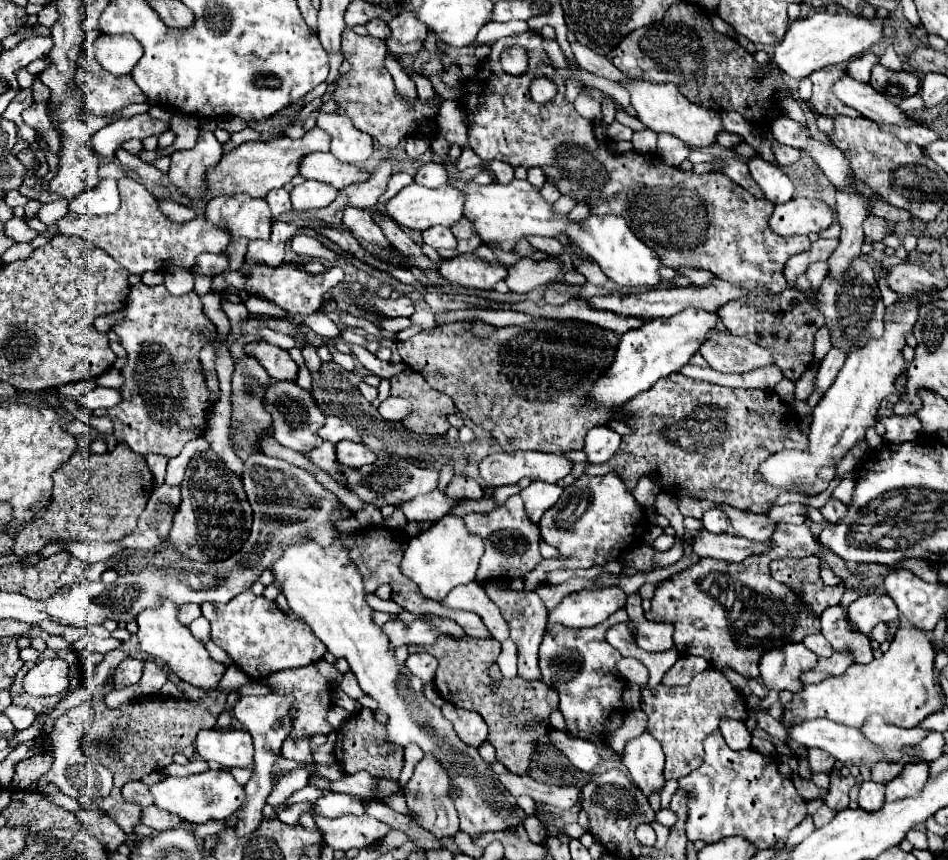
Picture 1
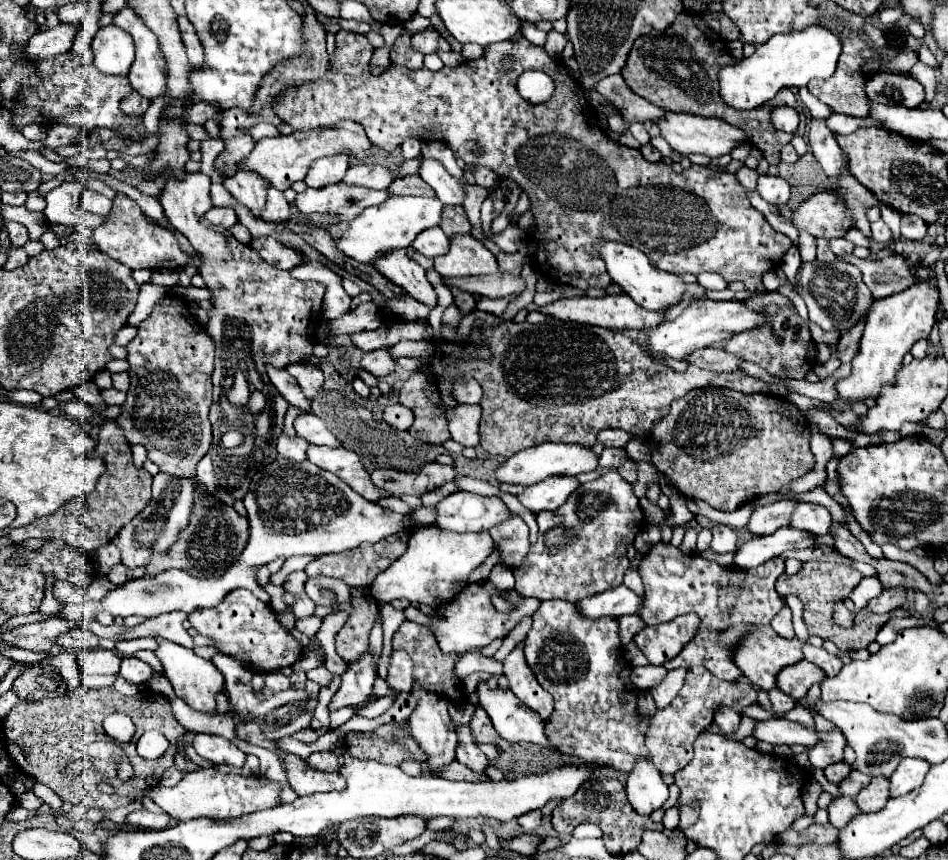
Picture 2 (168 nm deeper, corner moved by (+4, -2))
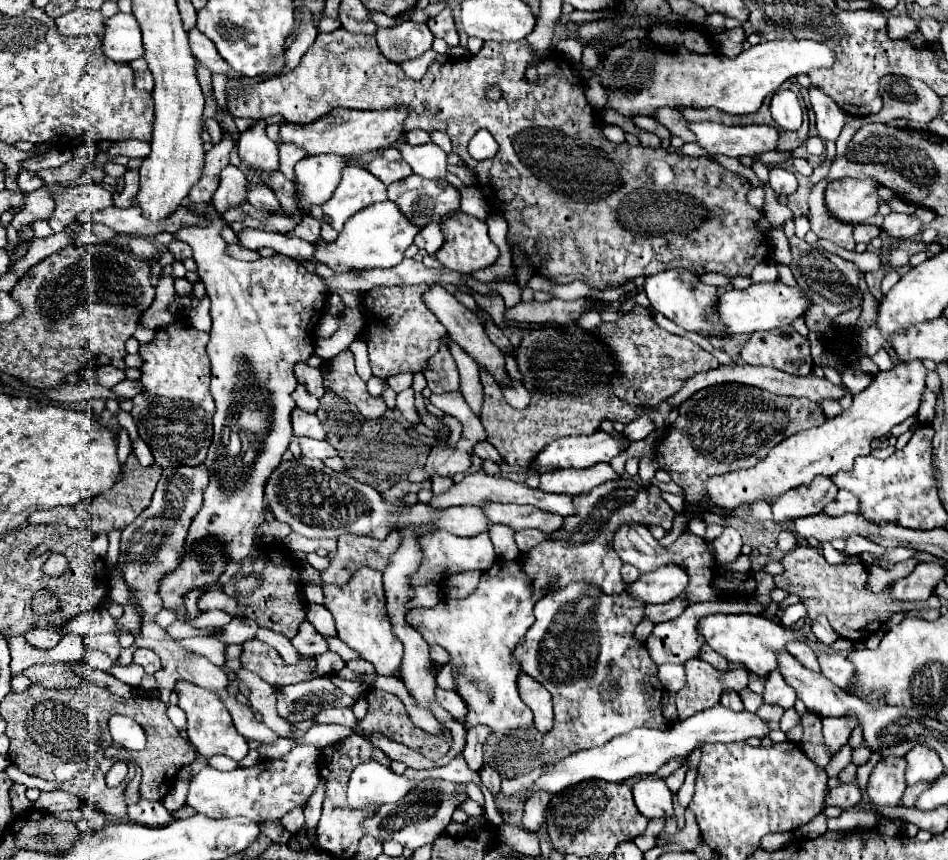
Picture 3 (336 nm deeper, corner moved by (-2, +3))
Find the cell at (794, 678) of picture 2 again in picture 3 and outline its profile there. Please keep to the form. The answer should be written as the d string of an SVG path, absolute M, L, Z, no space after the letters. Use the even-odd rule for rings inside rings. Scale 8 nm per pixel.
M774 670L772 674L766 676L764 692L762 692L764 704L778 704L782 708L792 708L794 696L796 694L794 694L792 686L786 686L786 682L784 682L784 678L780 678L778 670Z

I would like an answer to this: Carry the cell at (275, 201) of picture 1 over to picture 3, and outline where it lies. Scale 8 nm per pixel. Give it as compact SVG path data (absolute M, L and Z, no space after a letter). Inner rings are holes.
M248 184L248 188L246 188L246 202L252 204L254 208L258 208L258 210L264 210L264 212L280 210L280 204L278 204L274 192L268 186L264 186L264 184L258 184L258 186L256 184L254 186Z

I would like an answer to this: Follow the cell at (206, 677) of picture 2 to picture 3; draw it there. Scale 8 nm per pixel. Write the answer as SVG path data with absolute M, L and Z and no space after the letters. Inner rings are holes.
M178 682L176 684L178 692L180 692L180 702L178 706L184 710L188 716L188 726L186 726L186 734L190 744L196 748L196 752L204 758L212 758L216 754L224 754L230 756L232 760L240 762L246 754L248 754L248 742L244 736L238 734L238 730L232 724L232 718L223 702L220 702L218 694L212 694L208 690L200 690L198 686L192 686L188 682Z

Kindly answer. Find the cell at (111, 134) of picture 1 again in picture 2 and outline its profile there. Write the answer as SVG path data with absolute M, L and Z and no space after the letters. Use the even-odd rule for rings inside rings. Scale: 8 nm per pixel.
M132 91L130 97L126 97L122 103L120 103L120 109L124 115L128 117L142 117L144 111L148 109L148 101L142 99L136 91Z

